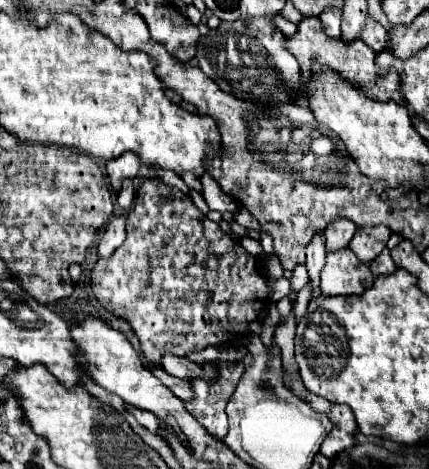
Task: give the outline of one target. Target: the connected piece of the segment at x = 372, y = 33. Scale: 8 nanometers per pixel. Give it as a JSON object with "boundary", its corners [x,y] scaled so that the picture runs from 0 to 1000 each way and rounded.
{"boundary":[[[853,34],[853,51],[848,51],[848,60],[844,60],[839,81],[844,81],[867,107],[886,111],[886,98],[895,98],[895,81],[900,81],[900,77],[904,77],[904,64],[900,64],[890,51],[881,51],[867,34]]]}

